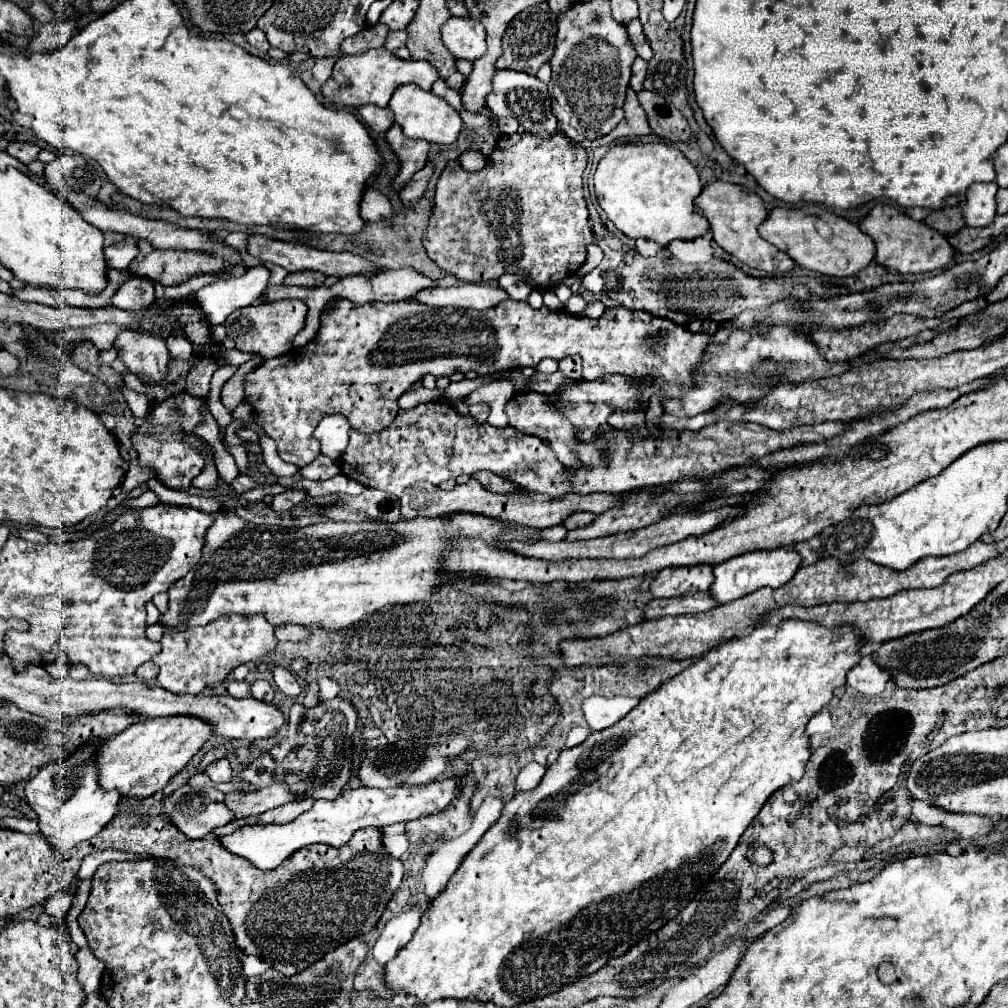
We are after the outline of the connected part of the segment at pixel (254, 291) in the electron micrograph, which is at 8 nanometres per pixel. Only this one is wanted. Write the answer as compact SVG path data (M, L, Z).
M250 267L242 277L218 279L196 293L198 303L202 303L210 323L224 323L226 317L242 307L252 305L260 299L270 279L270 271L264 267Z

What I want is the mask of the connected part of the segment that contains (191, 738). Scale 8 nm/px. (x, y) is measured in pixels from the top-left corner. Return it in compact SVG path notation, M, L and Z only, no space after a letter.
M186 715L144 719L136 725L130 725L116 737L104 741L102 747L96 751L98 785L104 791L116 789L122 797L134 801L152 797L186 767L186 763L200 751L208 737L210 725L206 721Z

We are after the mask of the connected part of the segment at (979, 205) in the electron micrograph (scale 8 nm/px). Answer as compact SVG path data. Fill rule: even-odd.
M978 183L970 187L964 201L964 219L970 227L988 227L996 215L998 183Z

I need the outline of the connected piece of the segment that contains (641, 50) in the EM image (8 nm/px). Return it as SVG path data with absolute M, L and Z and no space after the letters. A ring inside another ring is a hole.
M634 19L634 21L630 21L630 23L626 25L626 29L628 29L630 41L632 41L632 45L634 45L634 49L636 49L638 57L642 57L644 61L650 61L650 59L652 59L652 49L650 49L650 45L648 45L648 41L646 41L644 33L642 33L640 19Z

